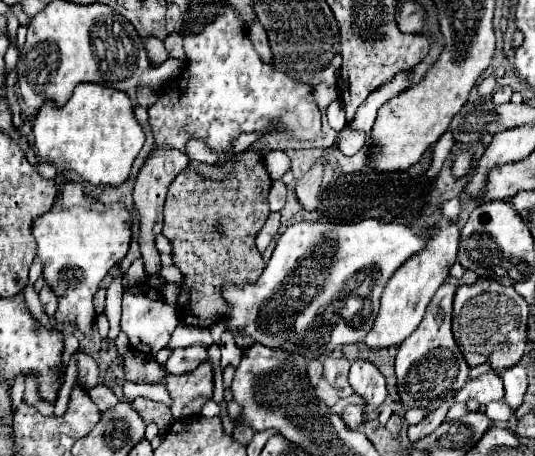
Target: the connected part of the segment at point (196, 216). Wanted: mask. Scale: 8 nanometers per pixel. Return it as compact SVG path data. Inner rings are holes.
M246 149L234 159L234 167L222 181L204 179L196 169L182 171L168 189L166 205L164 205L164 229L162 235L172 243L172 261L184 275L180 285L180 295L176 303L178 319L190 327L212 327L226 315L226 303L220 297L220 285L226 281L256 281L264 271L264 259L256 249L256 233L262 229L264 221L270 215L268 209L268 191L272 179L264 167L264 157L256 149ZM222 221L226 233L214 233L214 225Z

